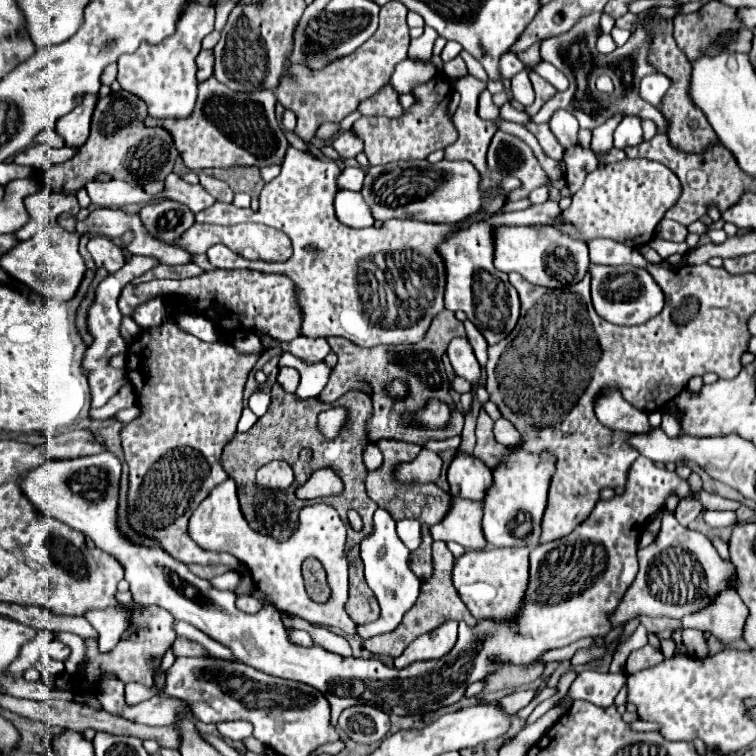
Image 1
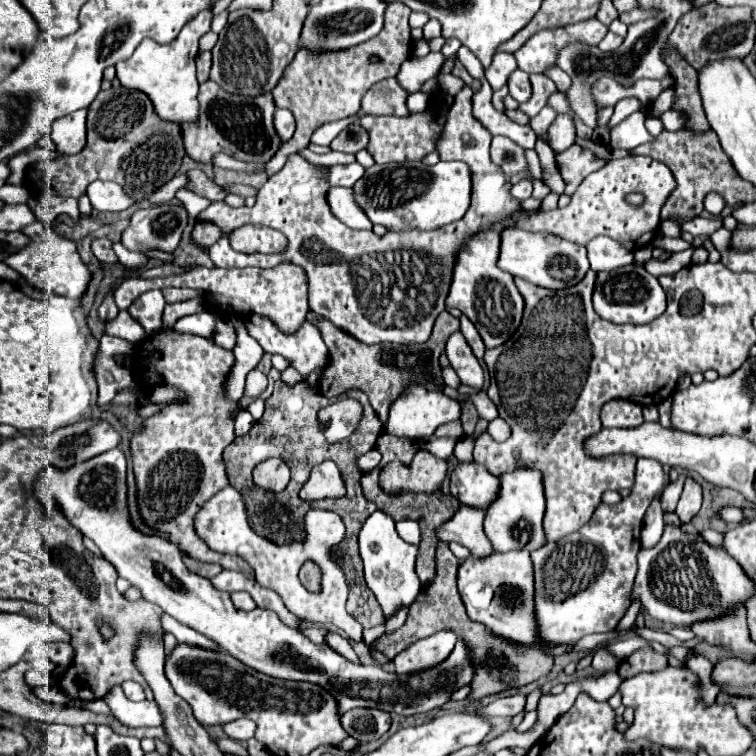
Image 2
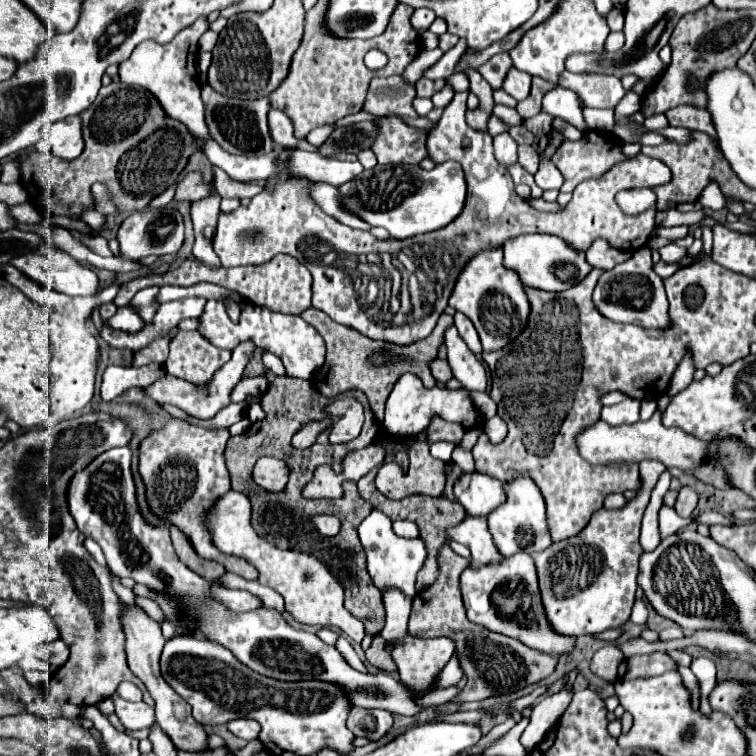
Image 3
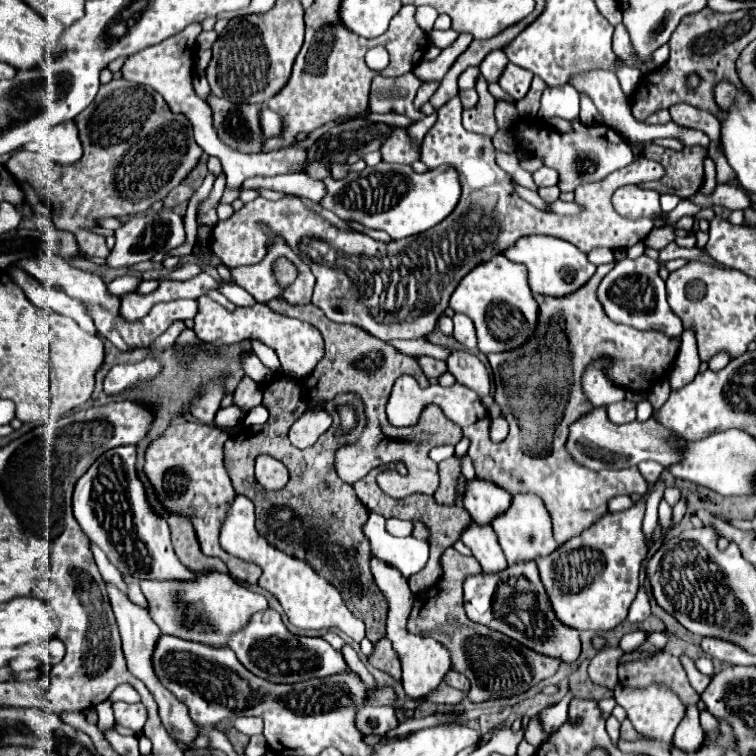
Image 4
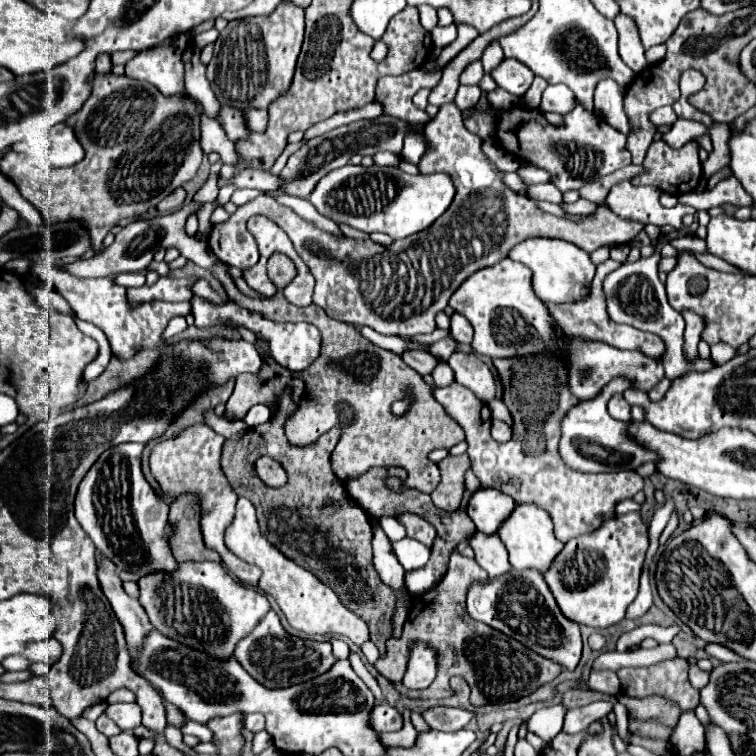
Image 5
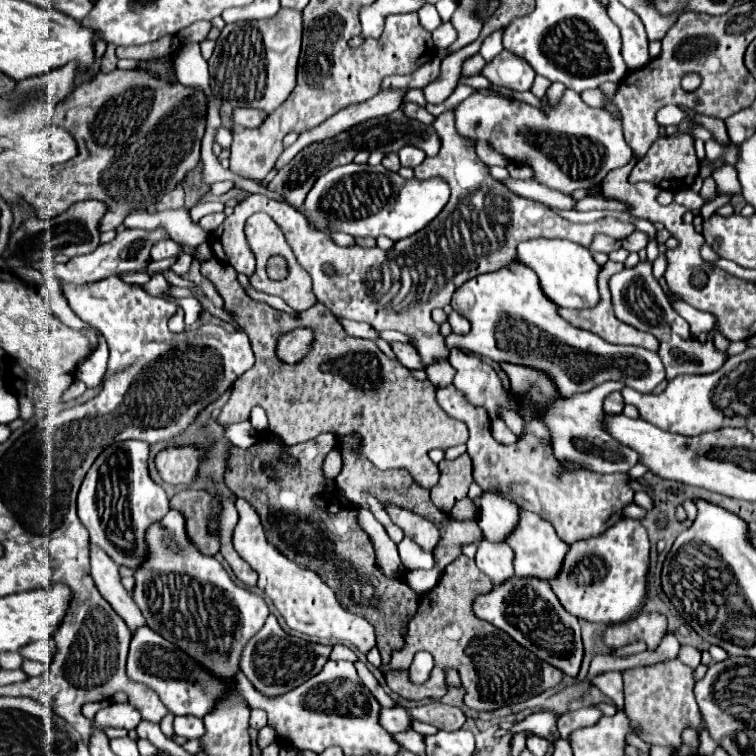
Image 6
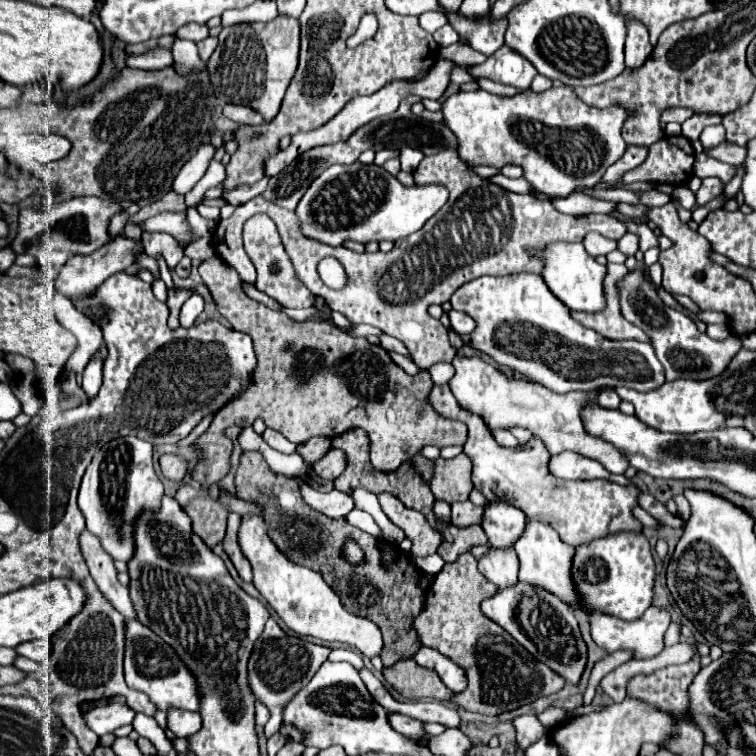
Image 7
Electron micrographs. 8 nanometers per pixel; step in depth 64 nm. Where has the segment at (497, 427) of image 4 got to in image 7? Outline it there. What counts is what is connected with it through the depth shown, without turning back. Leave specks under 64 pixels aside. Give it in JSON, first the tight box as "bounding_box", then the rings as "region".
{"bounding_box":[492,430,518,448],"region":[[[496,430],[496,432],[492,432],[492,434],[494,434],[494,438],[496,438],[496,442],[498,442],[500,446],[508,446],[508,448],[518,446],[518,440],[510,434],[510,430]]]}

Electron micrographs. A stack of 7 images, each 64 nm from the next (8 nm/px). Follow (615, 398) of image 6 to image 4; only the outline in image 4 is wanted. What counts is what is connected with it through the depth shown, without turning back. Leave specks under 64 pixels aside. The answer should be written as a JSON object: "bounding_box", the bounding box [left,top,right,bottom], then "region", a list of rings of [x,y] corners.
{"bounding_box":[606,400,636,424],"region":[[[622,400],[616,404],[606,406],[606,414],[614,424],[626,424],[636,420],[636,402],[632,400]]]}

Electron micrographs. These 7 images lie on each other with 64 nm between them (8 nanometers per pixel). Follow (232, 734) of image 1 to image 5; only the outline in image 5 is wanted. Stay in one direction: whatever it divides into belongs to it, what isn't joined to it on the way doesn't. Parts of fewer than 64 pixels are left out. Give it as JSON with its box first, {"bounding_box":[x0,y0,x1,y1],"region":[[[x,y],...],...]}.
{"bounding_box":[244,714,264,732],"region":[[[248,714],[246,718],[244,718],[244,728],[246,730],[250,730],[250,732],[260,732],[260,730],[264,730],[264,716],[260,716],[260,714]]]}

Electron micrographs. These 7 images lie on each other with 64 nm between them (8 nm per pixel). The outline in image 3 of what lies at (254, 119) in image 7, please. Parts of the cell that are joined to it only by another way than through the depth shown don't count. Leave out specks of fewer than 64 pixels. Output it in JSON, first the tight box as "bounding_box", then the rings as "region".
{"bounding_box":[268,108,317,152],"region":[[[272,108],[270,116],[268,116],[268,124],[270,124],[270,134],[278,146],[282,146],[282,148],[298,147],[302,150],[317,152],[317,147],[306,142],[306,140],[298,140],[294,137],[292,120],[282,110]]]}

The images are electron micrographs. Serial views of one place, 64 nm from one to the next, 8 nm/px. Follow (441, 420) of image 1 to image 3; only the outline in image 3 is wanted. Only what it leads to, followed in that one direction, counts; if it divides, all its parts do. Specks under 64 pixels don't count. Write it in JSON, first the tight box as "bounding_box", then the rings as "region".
{"bounding_box":[382,374,482,436],"region":[[[404,374],[396,382],[396,386],[394,386],[392,394],[386,402],[386,418],[384,418],[382,426],[392,436],[414,436],[414,434],[424,432],[424,428],[428,428],[428,424],[436,416],[444,418],[448,422],[458,422],[466,430],[472,430],[482,422],[482,416],[476,410],[476,406],[472,404],[466,390],[448,390],[448,388],[430,388],[428,390],[422,386],[420,378],[414,374]]]}

